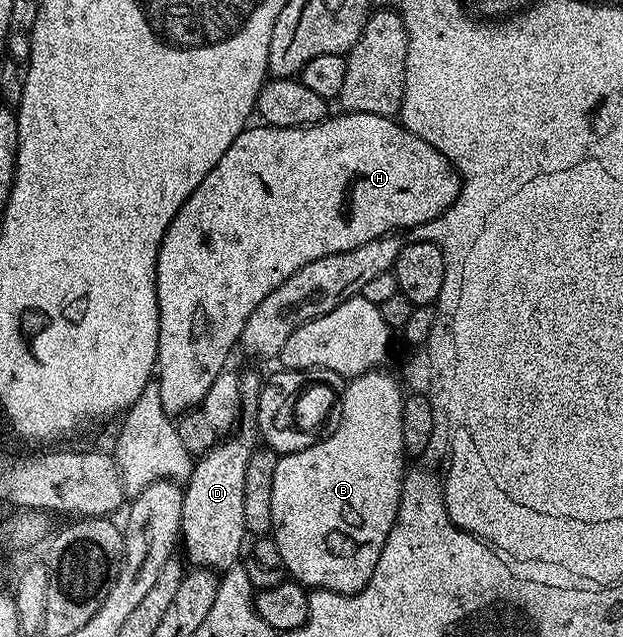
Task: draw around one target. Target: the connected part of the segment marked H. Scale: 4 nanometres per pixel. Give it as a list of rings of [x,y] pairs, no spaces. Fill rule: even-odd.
[[[345,111],[336,115],[330,114],[320,123],[310,127],[271,127],[268,125],[246,126],[245,130],[231,141],[231,149],[219,157],[219,165],[199,181],[199,189],[187,197],[187,201],[179,209],[179,213],[171,221],[167,233],[161,242],[157,258],[157,304],[159,305],[159,345],[157,346],[157,365],[155,382],[159,385],[159,401],[163,401],[163,409],[167,414],[180,417],[185,412],[200,408],[203,397],[207,397],[207,389],[211,389],[211,381],[226,370],[229,350],[238,346],[243,325],[247,325],[247,317],[255,313],[255,305],[267,297],[291,273],[303,269],[311,261],[319,261],[319,257],[327,257],[335,253],[343,253],[347,249],[355,249],[359,245],[367,245],[367,241],[375,241],[384,235],[401,233],[401,230],[412,229],[432,219],[438,219],[448,209],[461,191],[461,176],[449,164],[449,158],[439,153],[423,137],[415,137],[396,118],[375,113],[359,113]]]

